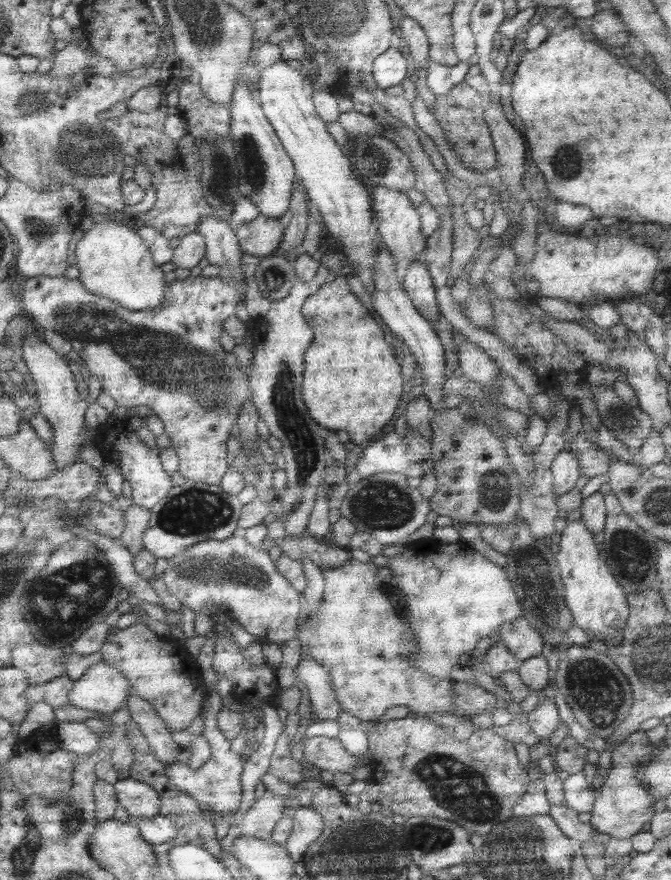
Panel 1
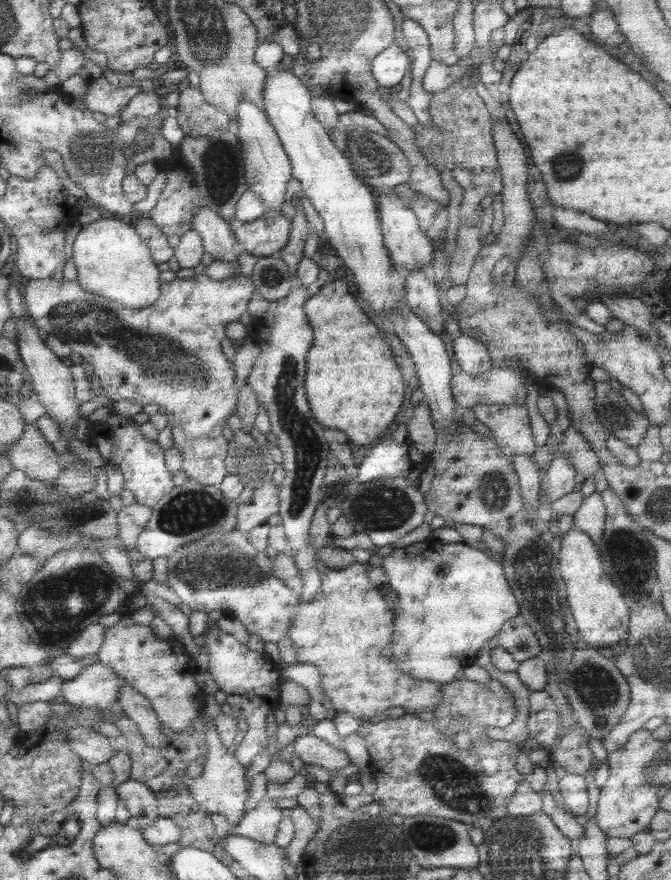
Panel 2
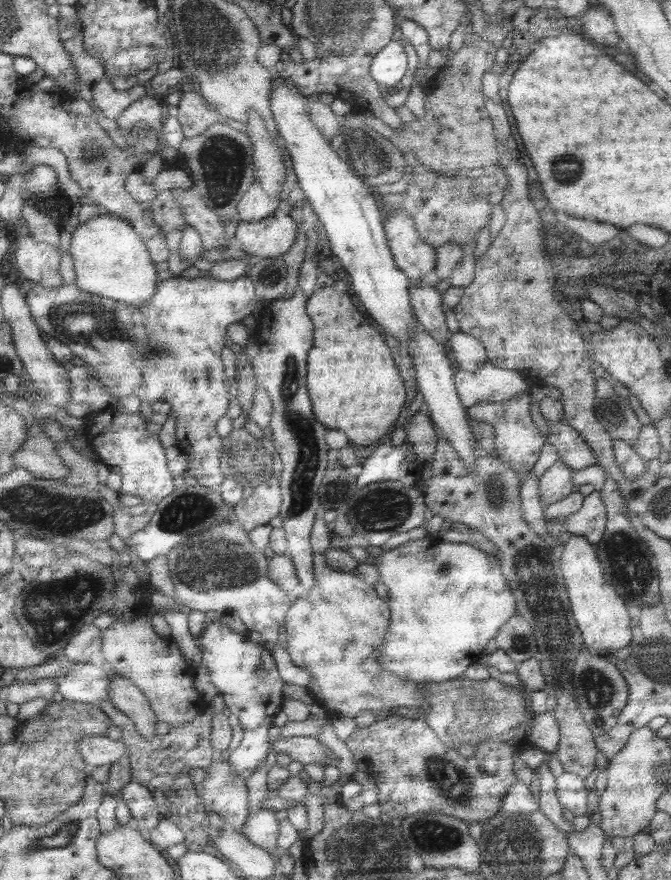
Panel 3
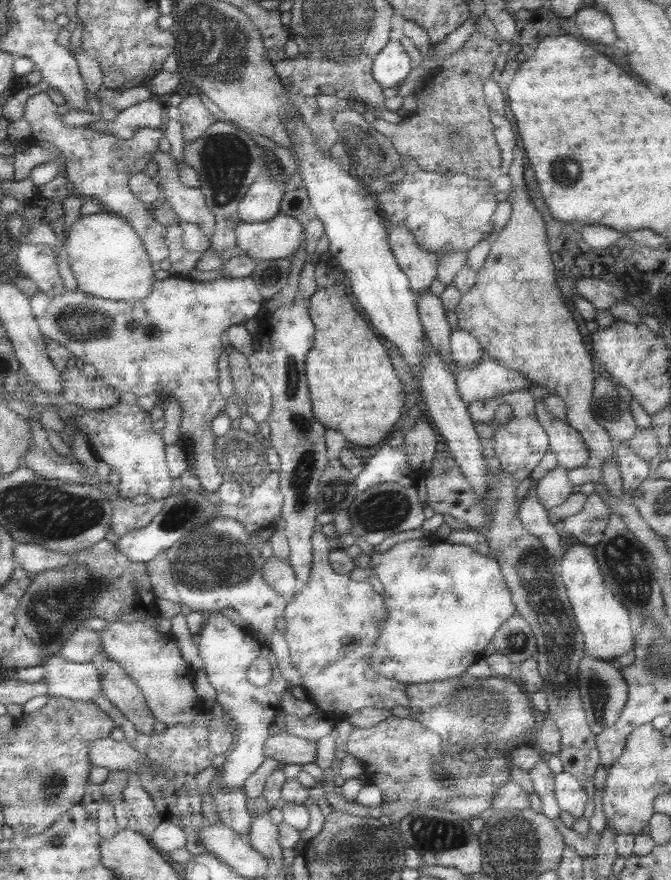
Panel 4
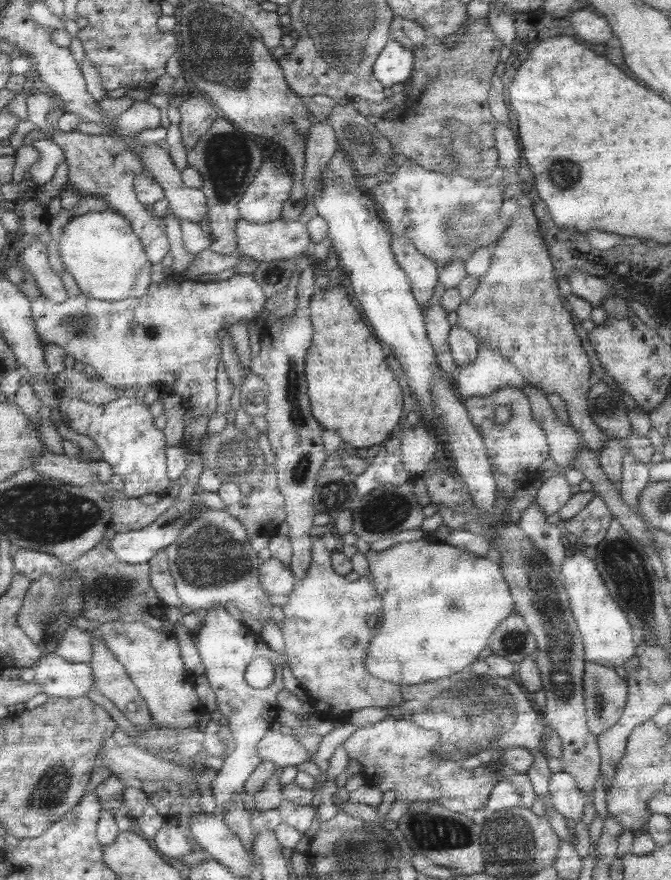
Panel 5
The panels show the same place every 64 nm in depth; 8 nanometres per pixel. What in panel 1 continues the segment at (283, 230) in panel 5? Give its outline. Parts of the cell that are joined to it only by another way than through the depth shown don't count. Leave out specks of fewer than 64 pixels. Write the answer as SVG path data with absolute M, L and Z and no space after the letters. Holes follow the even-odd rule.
M257 216L255 220L241 224L235 230L235 238L237 238L241 254L255 256L259 260L267 258L271 252L279 250L279 242L281 242L279 220Z

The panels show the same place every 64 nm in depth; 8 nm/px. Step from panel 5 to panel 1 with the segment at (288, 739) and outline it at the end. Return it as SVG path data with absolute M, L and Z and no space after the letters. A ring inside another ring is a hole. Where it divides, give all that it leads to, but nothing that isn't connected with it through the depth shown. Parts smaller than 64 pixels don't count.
M315 736L307 738L303 742L303 758L319 768L321 772L327 770L331 774L351 774L353 768L357 768L359 760L351 756L349 752L343 750L337 738L325 738L325 736Z

